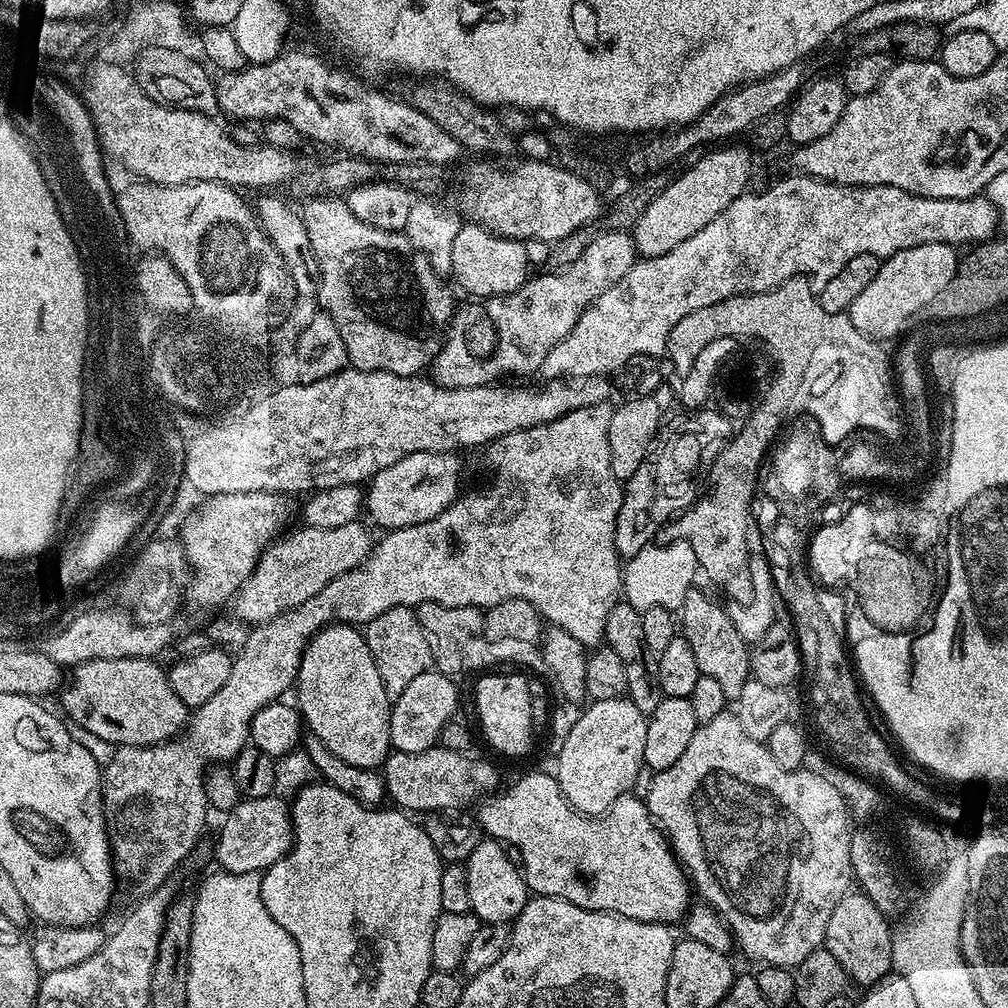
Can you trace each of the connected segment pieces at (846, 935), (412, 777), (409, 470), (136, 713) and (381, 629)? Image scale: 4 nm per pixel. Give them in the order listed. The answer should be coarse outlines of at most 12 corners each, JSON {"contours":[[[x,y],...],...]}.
{"contours":[[[849,890],[823,947],[857,986],[893,971],[889,917]],[[437,744],[392,751],[387,797],[417,814],[485,797],[495,766]],[[442,452],[406,454],[366,484],[381,529],[447,507]],[[155,659],[87,660],[59,693],[73,725],[149,748],[190,709]],[[413,609],[378,614],[363,633],[389,701],[433,667]]]}

